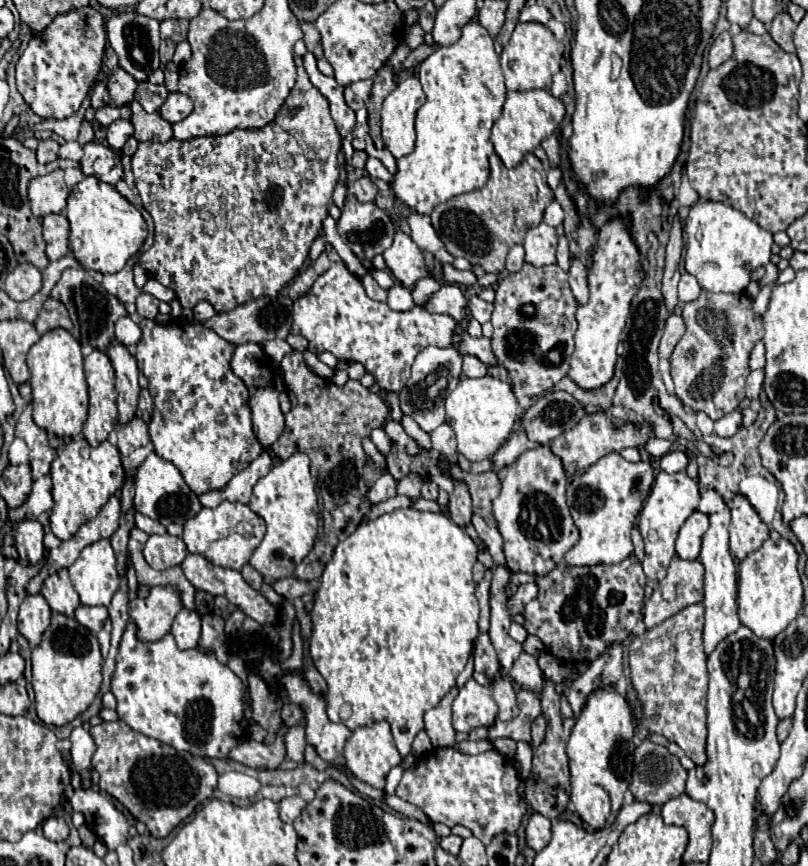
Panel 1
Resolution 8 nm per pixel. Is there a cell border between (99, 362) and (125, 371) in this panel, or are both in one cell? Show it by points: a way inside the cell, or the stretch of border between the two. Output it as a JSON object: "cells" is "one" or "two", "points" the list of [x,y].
{"cells":"two","points":[[106,352],[116,372],[118,424]]}

